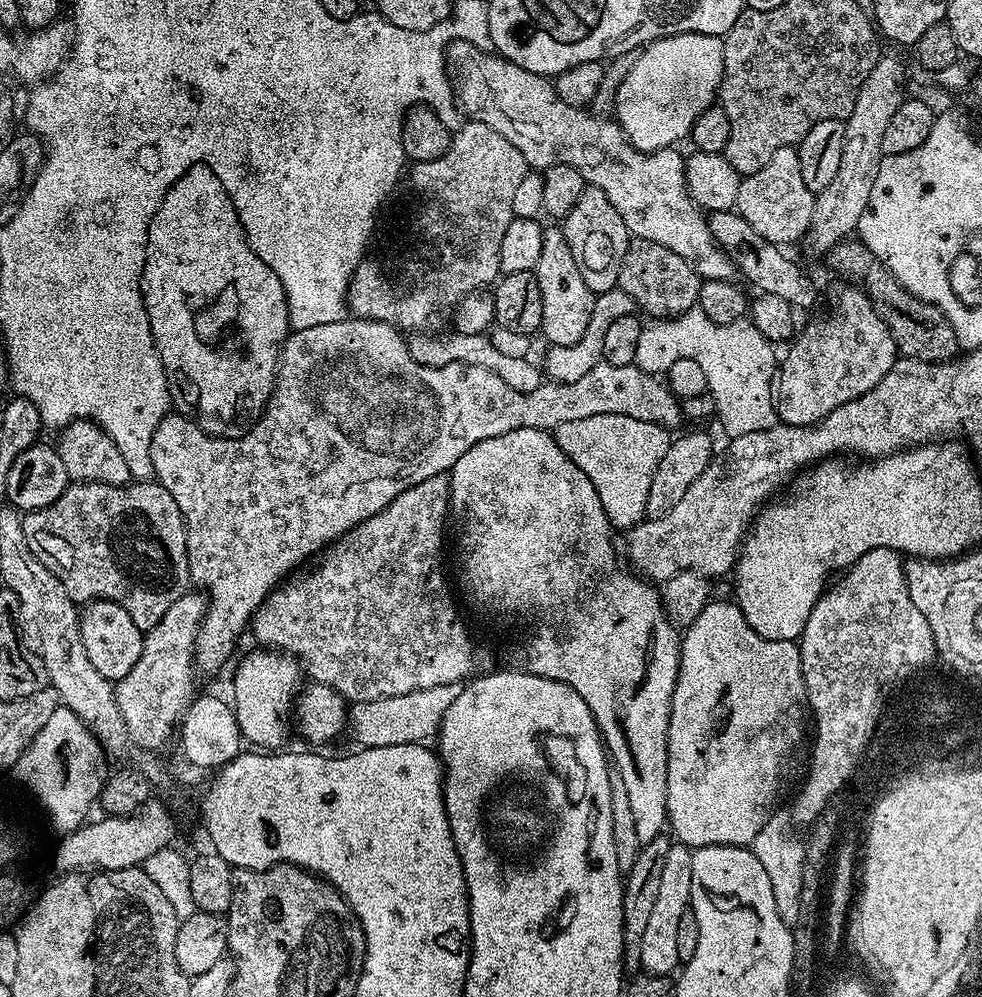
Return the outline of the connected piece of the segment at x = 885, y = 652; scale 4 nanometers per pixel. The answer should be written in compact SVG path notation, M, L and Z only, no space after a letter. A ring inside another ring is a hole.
M875 548L858 556L856 563L839 577L840 585L829 587L814 610L810 610L810 618L798 638L802 678L808 688L808 707L811 719L820 723L820 739L816 761L807 767L808 777L790 807L790 815L797 825L811 826L815 823L831 801L829 799L836 796L845 776L852 771L865 740L872 739L869 735L872 723L882 720L880 711L884 708L884 687L896 682L909 669L924 670L927 664L928 668L937 663L934 634L922 610L918 610L910 598L904 565L901 553L893 548Z

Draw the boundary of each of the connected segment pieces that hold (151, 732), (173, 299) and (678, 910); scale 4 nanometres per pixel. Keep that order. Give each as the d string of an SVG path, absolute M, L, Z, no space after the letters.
M199 591L185 592L181 600L174 602L174 606L170 606L170 610L166 610L166 614L158 626L147 629L144 649L138 662L134 664L134 670L126 678L115 681L116 701L123 712L124 720L127 722L129 735L135 743L137 740L144 750L160 750L156 748L162 747L171 736L173 739L178 725L183 721L185 713L197 695L196 639L200 633L200 624L204 621L205 607L205 597Z
M195 164L178 178L170 186L170 190L162 198L158 210L148 227L148 249L146 250L146 262L144 263L144 273L140 279L140 293L144 296L144 305L148 311L148 321L152 337L156 343L158 354L162 358L164 373L168 375L168 383L192 408L197 408L204 416L209 416L212 420L221 420L224 424L232 424L235 420L248 420L259 417L260 413L268 407L268 399L272 396L272 389L276 386L276 369L280 363L280 349L284 347L285 341L290 335L290 325L288 323L288 299L286 290L282 282L278 282L278 274L250 250L250 242L244 233L244 227L240 221L238 210L226 194L226 186L210 170L208 164Z
M673 846L664 855L662 866L662 882L658 889L658 898L654 911L650 914L646 934L642 934L642 954L640 968L653 976L668 976L677 971L680 959L678 958L678 922L684 912L689 911L692 899L692 852L684 846Z

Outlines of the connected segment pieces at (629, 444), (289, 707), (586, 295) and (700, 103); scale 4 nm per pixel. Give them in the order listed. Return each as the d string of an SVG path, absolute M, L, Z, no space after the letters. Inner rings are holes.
M598 414L578 422L560 424L554 429L554 435L558 446L572 459L572 464L594 482L602 510L612 521L613 529L627 530L648 516L646 497L650 495L650 482L670 443L665 429L638 418Z
M259 650L252 652L249 656L244 656L240 660L240 665L236 668L236 677L232 680L231 703L236 710L238 726L241 737L252 744L257 744L260 748L280 748L288 740L288 728L290 732L290 717L294 712L296 697L302 691L300 676L302 677L302 665L295 656L289 656L287 652L279 650Z
M545 227L542 258L538 258L534 271L538 288L542 290L542 336L549 340L547 343L553 348L574 346L574 342L578 342L578 338L586 334L597 293L586 286L582 270L578 270L578 262L574 262L574 254L564 237L563 227Z
M683 32L654 40L641 51L638 62L634 62L630 74L626 74L626 82L622 82L618 88L614 119L624 131L624 136L639 152L657 152L679 145L679 140L691 133L698 114L713 107L720 91L723 69L724 41L719 36Z

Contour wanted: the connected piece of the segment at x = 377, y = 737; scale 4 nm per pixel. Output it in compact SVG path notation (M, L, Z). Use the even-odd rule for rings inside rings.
M442 683L434 689L436 692L428 691L428 700L411 692L394 698L352 704L348 711L347 731L358 742L357 745L367 748L425 743L426 739L433 739L439 733L448 712L465 692L465 688L456 688L456 683ZM424 704L428 704L428 708L424 708ZM436 704L440 704L440 712L436 712Z

